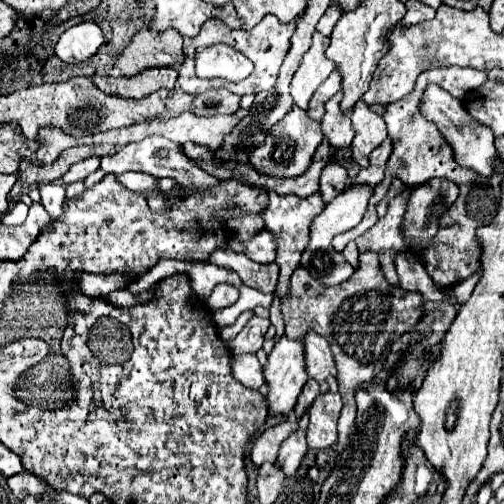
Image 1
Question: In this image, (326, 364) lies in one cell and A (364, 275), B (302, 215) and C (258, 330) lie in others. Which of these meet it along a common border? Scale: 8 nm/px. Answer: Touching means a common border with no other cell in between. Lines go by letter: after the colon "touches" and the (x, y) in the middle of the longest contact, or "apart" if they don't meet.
A: touches (317, 333)
B: apart
C: apart

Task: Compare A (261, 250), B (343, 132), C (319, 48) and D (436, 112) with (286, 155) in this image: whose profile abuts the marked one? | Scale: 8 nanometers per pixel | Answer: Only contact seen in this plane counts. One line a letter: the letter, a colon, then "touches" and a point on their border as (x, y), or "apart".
A: apart
B: touches (321, 129)
C: touches (299, 106)
D: apart

